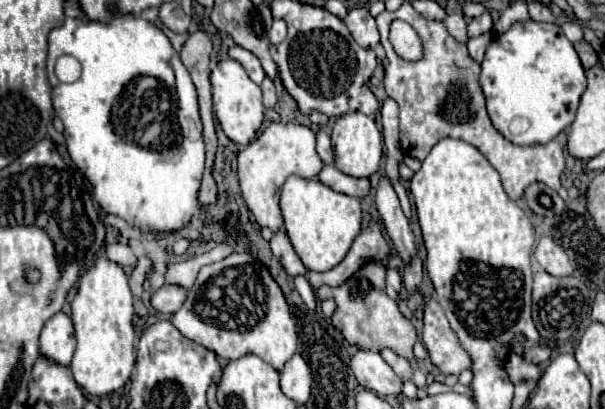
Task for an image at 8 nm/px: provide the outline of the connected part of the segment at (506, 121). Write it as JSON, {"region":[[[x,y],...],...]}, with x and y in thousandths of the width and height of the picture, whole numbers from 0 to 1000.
{"region":[[[873,46],[850,56],[836,81],[817,90],[817,100],[807,110],[797,149],[793,213],[813,306],[833,340],[850,355],[902,355],[945,306],[959,237],[969,218],[969,183],[955,130],[922,61]]]}

